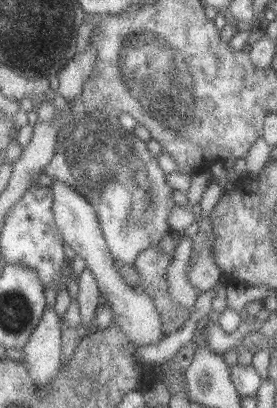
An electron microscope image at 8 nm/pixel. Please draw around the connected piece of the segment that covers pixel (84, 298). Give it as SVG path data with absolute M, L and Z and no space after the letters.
M86 268L76 276L75 282L78 289L75 299L78 302L80 314L79 327L83 332L87 332L92 328L94 313L102 299L95 279Z

